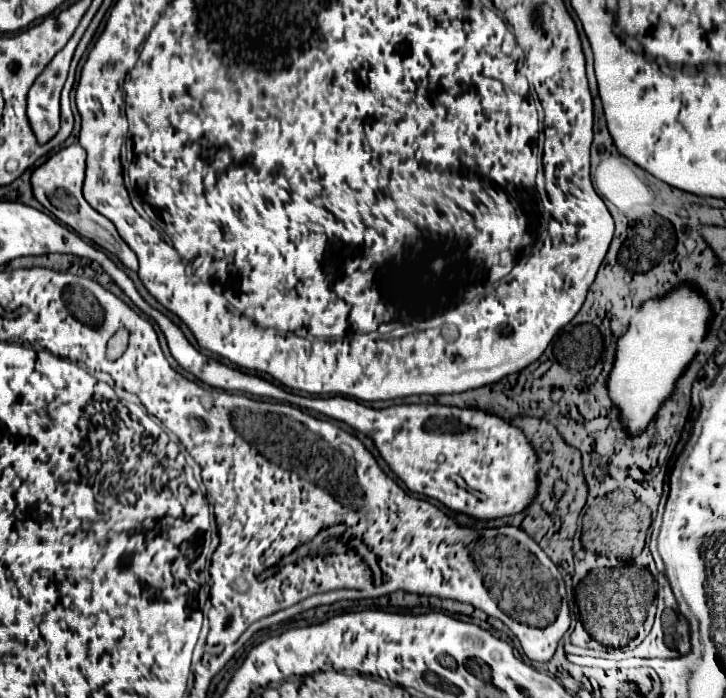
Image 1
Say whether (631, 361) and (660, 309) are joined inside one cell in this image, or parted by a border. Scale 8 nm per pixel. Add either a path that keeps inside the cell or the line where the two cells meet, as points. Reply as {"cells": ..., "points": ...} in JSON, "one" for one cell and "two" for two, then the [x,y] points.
{"cells":"one","points":[[646,335]]}

